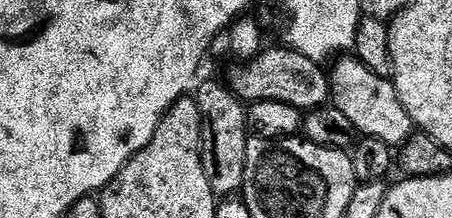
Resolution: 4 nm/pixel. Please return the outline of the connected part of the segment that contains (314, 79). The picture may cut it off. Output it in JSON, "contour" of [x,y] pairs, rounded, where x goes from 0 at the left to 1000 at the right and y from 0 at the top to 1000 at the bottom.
{"contour":[[[622,206],[597,234],[577,229],[562,266],[522,303],[531,307],[507,335],[500,381],[522,450],[542,477],[615,463],[655,491],[666,518],[679,518],[719,486],[732,459],[735,390],[728,330],[710,294],[659,243],[646,216]]]}

